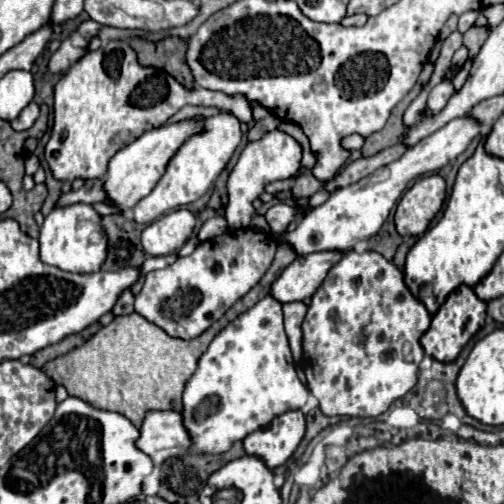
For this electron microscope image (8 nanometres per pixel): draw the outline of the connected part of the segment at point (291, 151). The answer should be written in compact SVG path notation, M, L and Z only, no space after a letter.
M278 128L264 134L260 140L248 142L228 178L228 204L224 208L224 216L228 220L230 230L242 230L242 228L250 226L254 210L246 210L246 206L250 206L252 200L258 198L258 194L264 190L264 184L274 182L274 180L292 178L298 174L300 166L302 166L300 144L290 134L286 134Z

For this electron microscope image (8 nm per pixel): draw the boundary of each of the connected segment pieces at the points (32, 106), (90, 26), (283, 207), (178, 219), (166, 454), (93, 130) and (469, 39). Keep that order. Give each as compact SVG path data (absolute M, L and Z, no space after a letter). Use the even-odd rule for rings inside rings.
M30 102L30 104L20 112L20 116L10 122L10 126L12 126L16 132L24 132L24 130L28 130L28 128L36 122L36 118L38 118L38 104L36 104L36 102Z
M84 20L84 22L78 26L78 34L84 36L86 42L90 42L92 38L96 38L100 30L102 30L102 24L96 24L94 20Z
M278 202L278 204L274 204L274 206L270 206L270 208L266 210L264 218L268 220L272 232L280 236L280 234L286 232L286 226L296 218L296 214L298 214L296 208L288 206L288 204L284 204L284 202Z
M186 208L168 212L142 230L142 246L150 256L172 254L184 246L194 224L196 216Z
M152 410L146 412L142 420L136 446L152 458L154 466L160 466L164 460L178 456L180 452L188 452L190 438L178 412Z
M108 42L104 48L88 52L78 60L56 84L54 126L46 144L46 162L58 180L102 178L108 160L120 148L128 146L144 132L162 126L186 104L232 110L244 124L252 120L252 108L246 96L228 96L206 88L188 92L162 68L144 68L126 42ZM82 62L86 72L82 72Z
M482 26L482 28L470 28L466 34L464 34L464 44L468 46L470 50L470 58L476 56L476 52L482 48L484 40L488 38L488 30Z

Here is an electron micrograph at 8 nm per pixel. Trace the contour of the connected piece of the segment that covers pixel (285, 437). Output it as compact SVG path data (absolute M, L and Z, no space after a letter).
M300 410L284 412L276 416L268 430L260 428L244 438L246 454L258 456L266 462L268 468L276 468L284 464L292 452L298 448L302 436L306 432L306 416Z

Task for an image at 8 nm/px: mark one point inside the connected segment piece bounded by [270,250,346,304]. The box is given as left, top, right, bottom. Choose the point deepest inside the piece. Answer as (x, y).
(300, 280)

